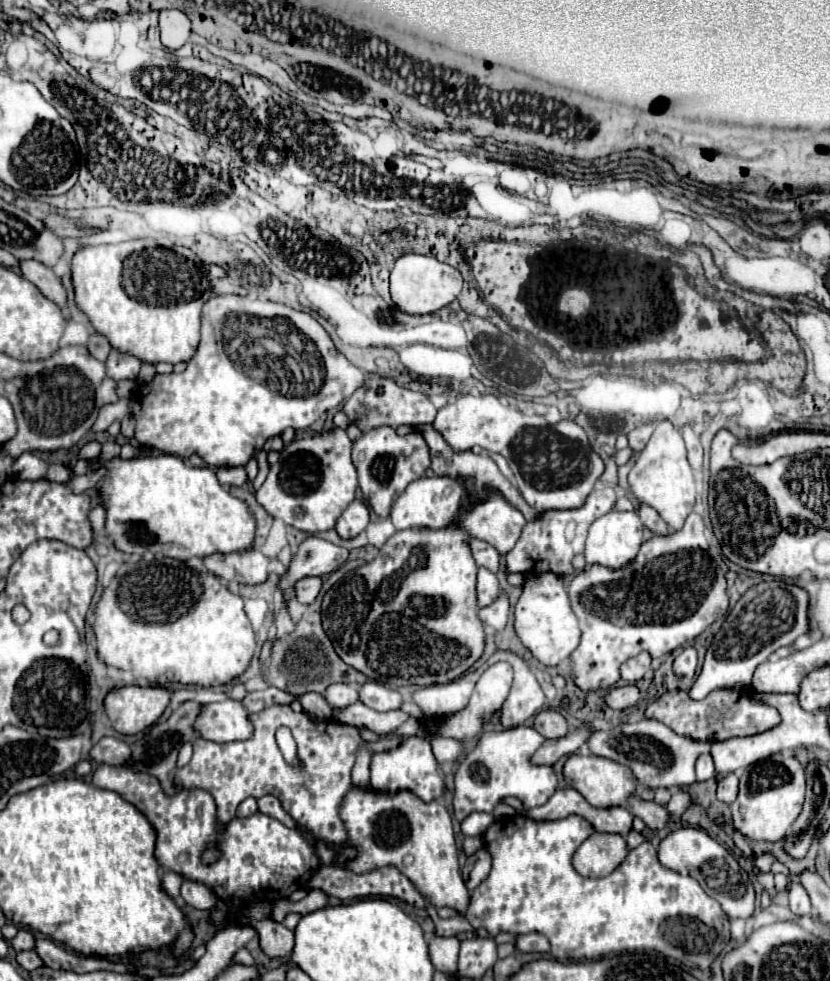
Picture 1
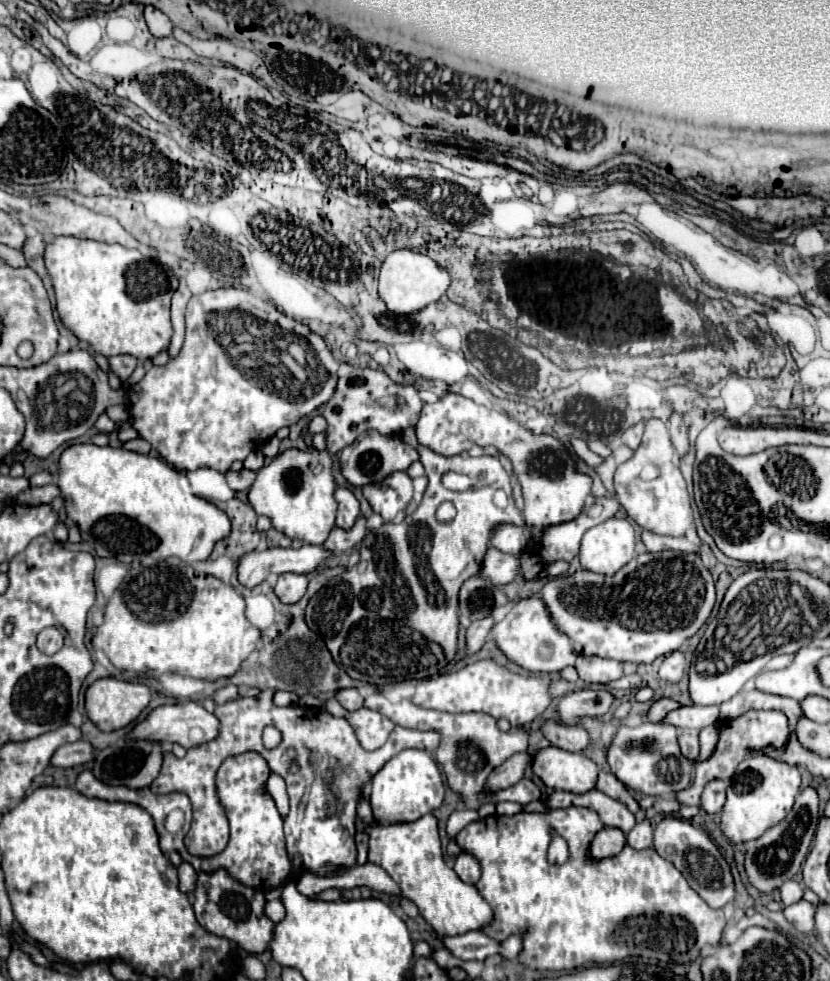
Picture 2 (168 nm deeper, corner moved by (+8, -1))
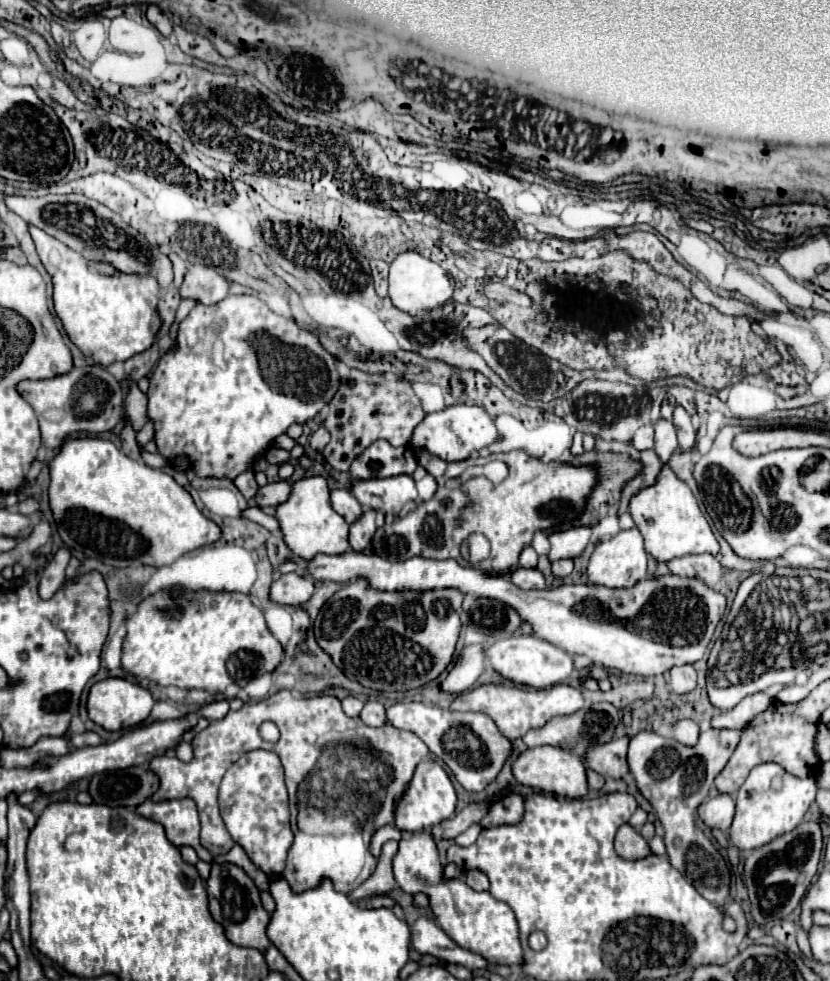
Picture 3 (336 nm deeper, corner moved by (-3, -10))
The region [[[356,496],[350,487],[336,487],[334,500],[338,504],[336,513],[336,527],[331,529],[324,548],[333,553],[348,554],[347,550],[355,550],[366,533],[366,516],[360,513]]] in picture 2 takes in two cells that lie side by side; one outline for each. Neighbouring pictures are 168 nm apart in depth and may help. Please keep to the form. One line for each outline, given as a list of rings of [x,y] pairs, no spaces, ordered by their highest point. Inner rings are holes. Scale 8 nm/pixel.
[[[349,486],[336,487],[334,493],[334,500],[338,504],[336,527],[348,529],[355,523],[355,519],[360,515],[360,502],[355,497]]]
[[[360,513],[351,528],[333,527],[329,537],[327,537],[327,541],[322,546],[330,550],[330,552],[347,555],[347,550],[351,550],[351,548],[355,550],[359,543],[361,543],[361,540],[363,540],[367,531],[365,521],[366,516]]]

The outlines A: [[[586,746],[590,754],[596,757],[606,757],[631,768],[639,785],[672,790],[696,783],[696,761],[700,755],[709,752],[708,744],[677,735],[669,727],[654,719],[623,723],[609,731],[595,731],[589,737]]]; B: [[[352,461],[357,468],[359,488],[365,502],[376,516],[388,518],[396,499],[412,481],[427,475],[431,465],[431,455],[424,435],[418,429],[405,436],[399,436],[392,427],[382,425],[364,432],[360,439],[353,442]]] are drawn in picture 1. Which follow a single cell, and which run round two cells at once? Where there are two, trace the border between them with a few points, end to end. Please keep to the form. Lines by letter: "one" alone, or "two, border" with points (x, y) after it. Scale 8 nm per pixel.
A: one
B: one

